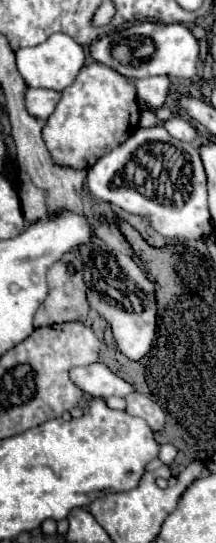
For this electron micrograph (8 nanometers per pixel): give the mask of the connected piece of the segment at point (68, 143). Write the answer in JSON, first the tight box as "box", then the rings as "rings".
{"box":[43,63,141,169],"rings":[[[91,63],[79,71],[79,75],[71,87],[61,91],[61,101],[57,103],[53,115],[47,119],[47,125],[43,127],[43,141],[45,141],[53,161],[57,161],[59,165],[73,165],[75,169],[89,169],[103,155],[107,155],[109,151],[113,151],[115,147],[125,143],[129,139],[129,135],[137,131],[139,115],[141,115],[141,111],[137,105],[135,85],[131,81],[127,81],[127,77],[123,77],[115,69],[111,69],[103,63]]]}

